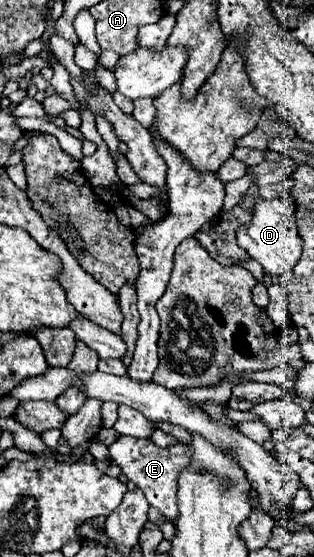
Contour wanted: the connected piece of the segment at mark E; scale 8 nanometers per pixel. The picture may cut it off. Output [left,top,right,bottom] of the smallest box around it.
[110,437,190,519]

